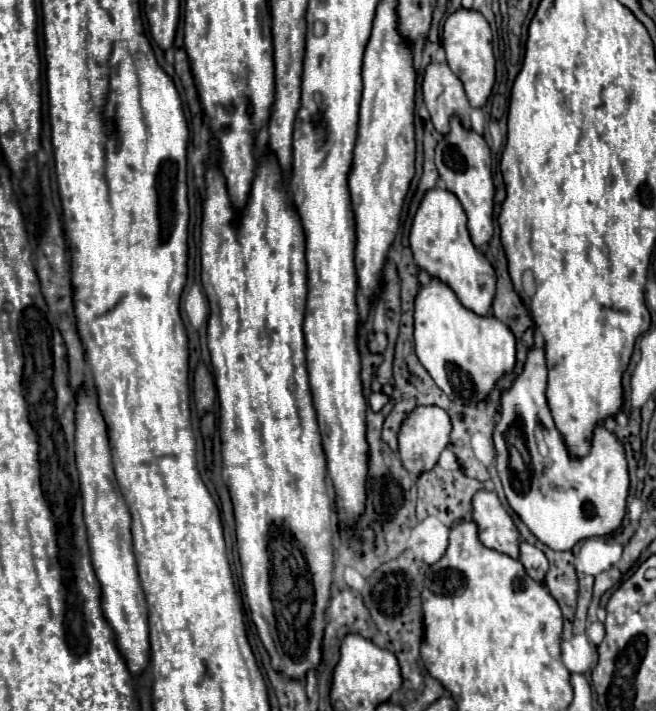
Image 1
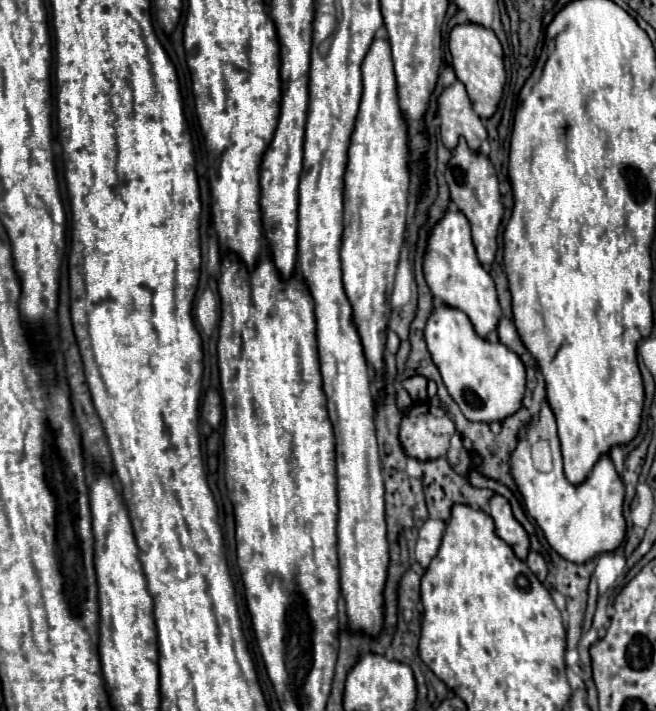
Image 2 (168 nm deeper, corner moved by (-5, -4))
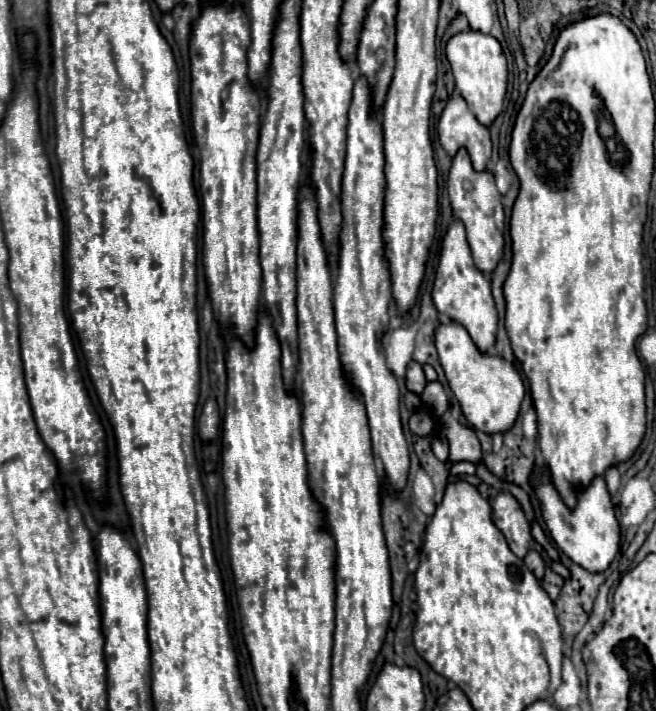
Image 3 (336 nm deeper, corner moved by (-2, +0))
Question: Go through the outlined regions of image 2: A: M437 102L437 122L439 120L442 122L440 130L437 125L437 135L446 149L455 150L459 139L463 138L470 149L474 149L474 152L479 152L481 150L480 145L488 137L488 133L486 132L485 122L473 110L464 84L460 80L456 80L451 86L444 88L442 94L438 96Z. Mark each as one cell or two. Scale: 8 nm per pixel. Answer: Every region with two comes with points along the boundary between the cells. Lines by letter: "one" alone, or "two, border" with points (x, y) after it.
A: one

